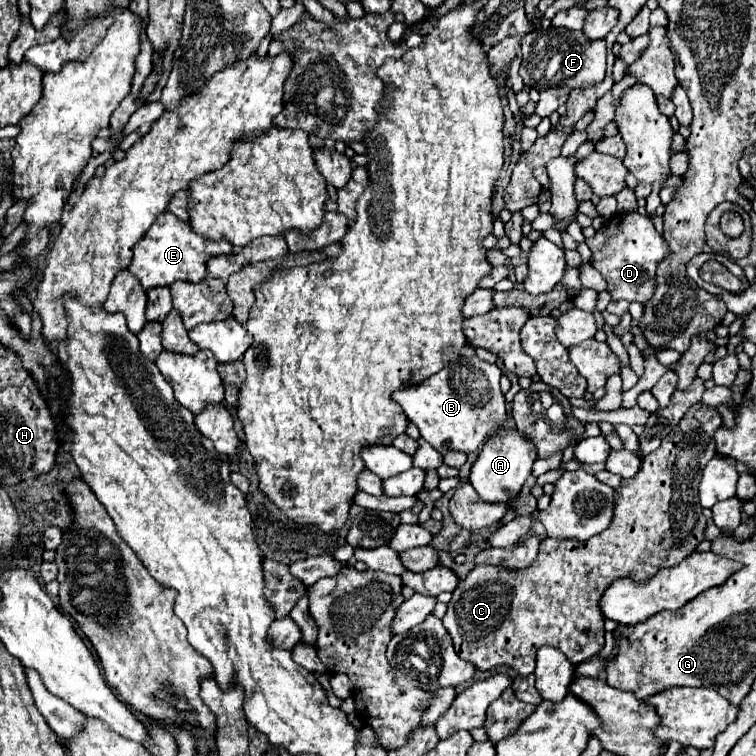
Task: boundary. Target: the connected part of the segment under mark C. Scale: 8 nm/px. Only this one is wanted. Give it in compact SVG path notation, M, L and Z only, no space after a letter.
M696 407L688 409L676 429L664 439L664 443L650 455L642 459L642 469L634 479L624 479L622 487L616 491L614 519L606 531L594 535L586 543L582 541L560 541L544 539L536 561L520 571L510 571L504 567L478 565L470 571L466 579L454 591L454 599L448 603L444 615L444 627L448 629L456 653L474 663L478 669L486 671L490 667L510 667L520 677L534 673L536 651L542 645L552 645L562 649L570 663L582 663L600 653L604 647L604 613L598 605L604 591L614 583L614 579L632 577L636 583L650 581L656 571L678 565L682 559L692 555L700 541L704 541L706 517L702 515L698 499L698 483L704 465L716 457L714 433L722 425L722 415L712 407L712 417L706 423L696 421Z

